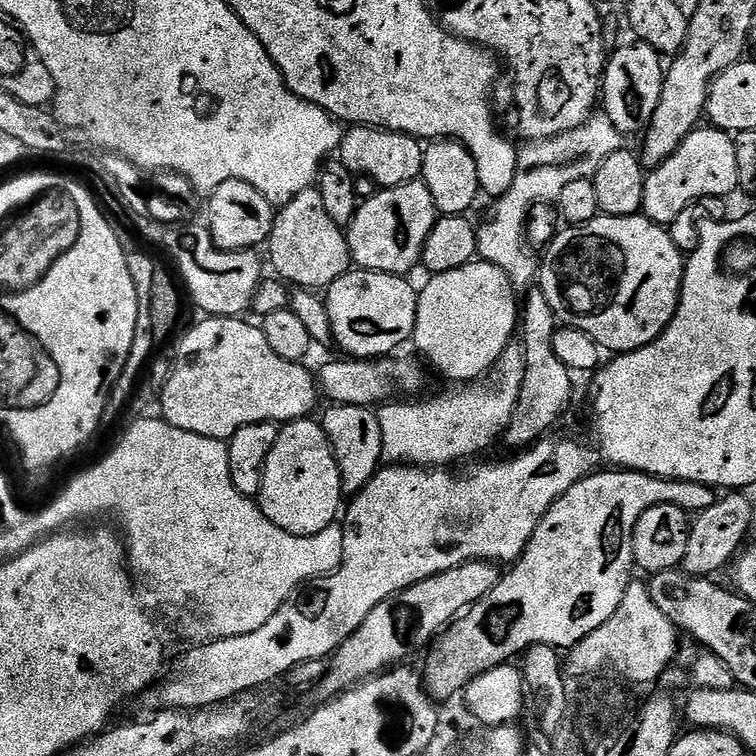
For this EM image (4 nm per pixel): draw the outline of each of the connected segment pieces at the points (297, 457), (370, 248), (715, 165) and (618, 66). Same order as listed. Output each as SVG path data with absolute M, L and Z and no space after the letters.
M312 418L291 420L280 428L274 447L270 449L270 458L266 458L258 497L262 514L266 514L274 526L295 536L322 534L326 526L337 523L342 512L340 499L346 496L324 425L314 421Z
M420 178L402 186L382 188L373 193L369 200L367 197L357 208L352 223L346 229L352 263L356 268L365 268L371 272L385 272L395 276L411 273L411 268L420 264L420 255L426 246L426 238L430 238L430 230L438 219L434 198L430 198L430 190Z
M711 126L697 127L691 132L656 168L651 169L644 177L644 207L643 215L656 224L671 226L674 218L686 210L695 200L719 196L728 198L732 191L740 188L740 175L738 174L738 154L736 141L729 133L720 128Z
M631 42L608 57L602 81L602 110L614 122L614 127L626 138L643 133L658 110L658 98L662 98L662 86L666 64L661 53L654 51L648 44Z

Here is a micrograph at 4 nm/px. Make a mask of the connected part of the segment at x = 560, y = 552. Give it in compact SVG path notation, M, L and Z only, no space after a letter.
M596 470L584 476L577 484L570 486L570 490L566 490L566 494L562 494L562 498L554 501L548 513L538 522L538 526L534 530L534 534L530 538L526 550L520 555L520 559L515 561L515 563L501 575L500 580L494 586L494 590L490 590L490 594L483 596L483 598L478 601L478 603L472 605L467 612L457 616L456 619L440 633L435 643L427 649L426 655L428 655L428 657L424 660L424 668L422 667L422 679L425 688L428 689L429 696L431 696L433 700L443 702L443 700L450 699L451 696L457 695L456 697L459 697L461 693L467 689L468 685L471 684L472 681L477 680L479 676L486 674L490 670L494 670L494 666L502 666L503 664L515 661L517 657L527 652L528 648L534 644L550 646L557 650L567 650L574 647L576 643L581 642L582 638L586 638L592 634L594 630L598 630L598 628L618 610L619 603L622 602L623 595L626 594L629 581L633 579L632 535L636 529L638 518L642 518L642 514L646 514L646 510L650 510L654 506L662 506L663 504L678 506L683 512L689 514L698 514L702 510L710 510L710 506L714 506L714 502L718 498L717 489L706 486L705 484L699 484L698 482L667 480L661 476L651 476L645 472L629 472L627 470L600 471L601 470Z

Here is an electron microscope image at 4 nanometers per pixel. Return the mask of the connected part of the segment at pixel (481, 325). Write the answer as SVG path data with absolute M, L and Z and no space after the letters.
M477 259L466 266L458 266L458 270L446 270L446 274L438 274L429 279L429 284L425 288L421 287L418 292L418 310L416 311L416 335L414 337L414 345L445 376L448 380L464 380L460 382L476 382L481 379L480 376L496 367L496 363L500 361L500 356L513 343L514 337L518 332L518 289L512 285L510 278L498 266L487 264L482 259Z

